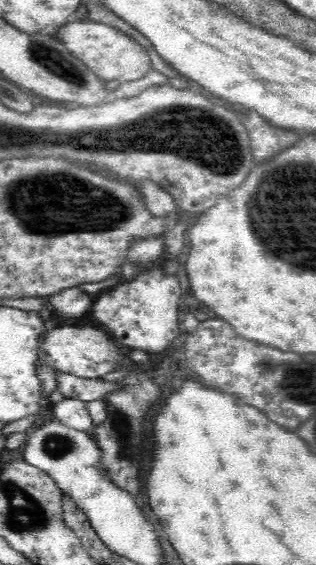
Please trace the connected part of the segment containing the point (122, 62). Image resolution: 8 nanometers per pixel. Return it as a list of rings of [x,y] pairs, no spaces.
[[[72,19],[61,27],[54,28],[51,32],[74,57],[80,59],[102,80],[134,81],[152,71],[152,61],[147,50],[111,25],[90,19]]]

